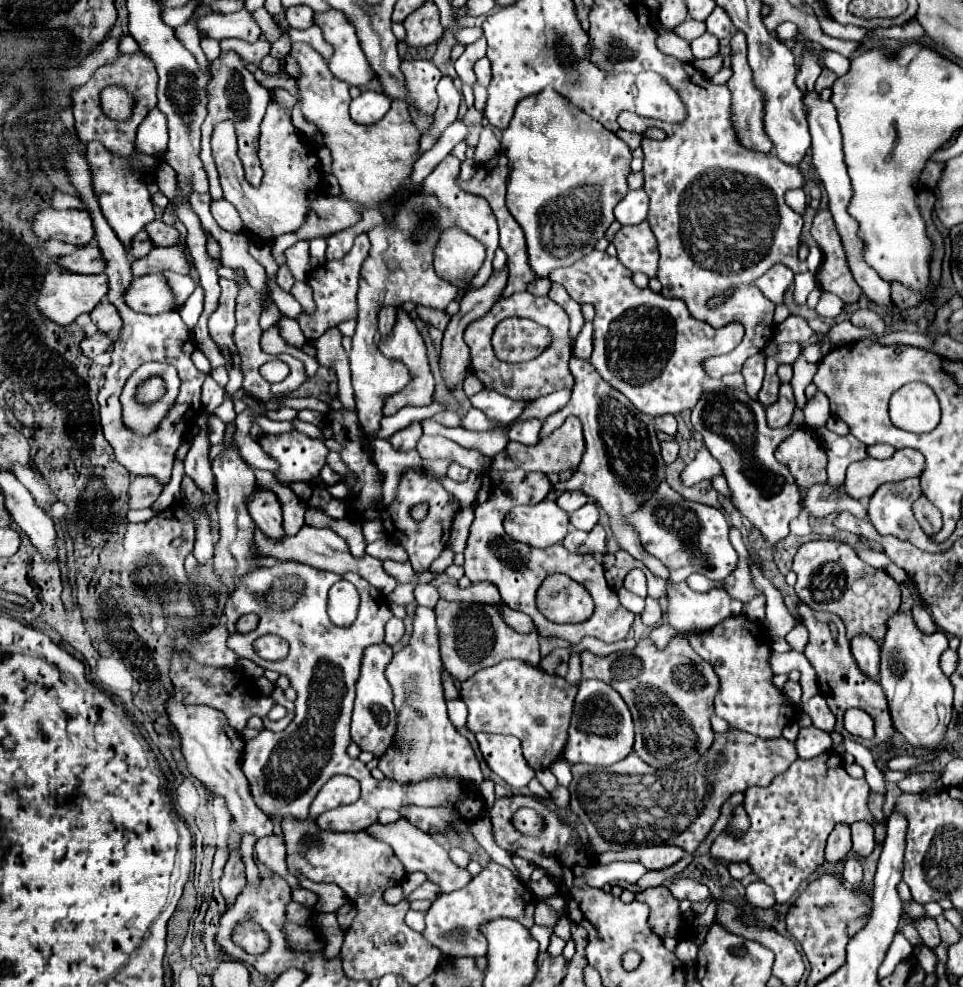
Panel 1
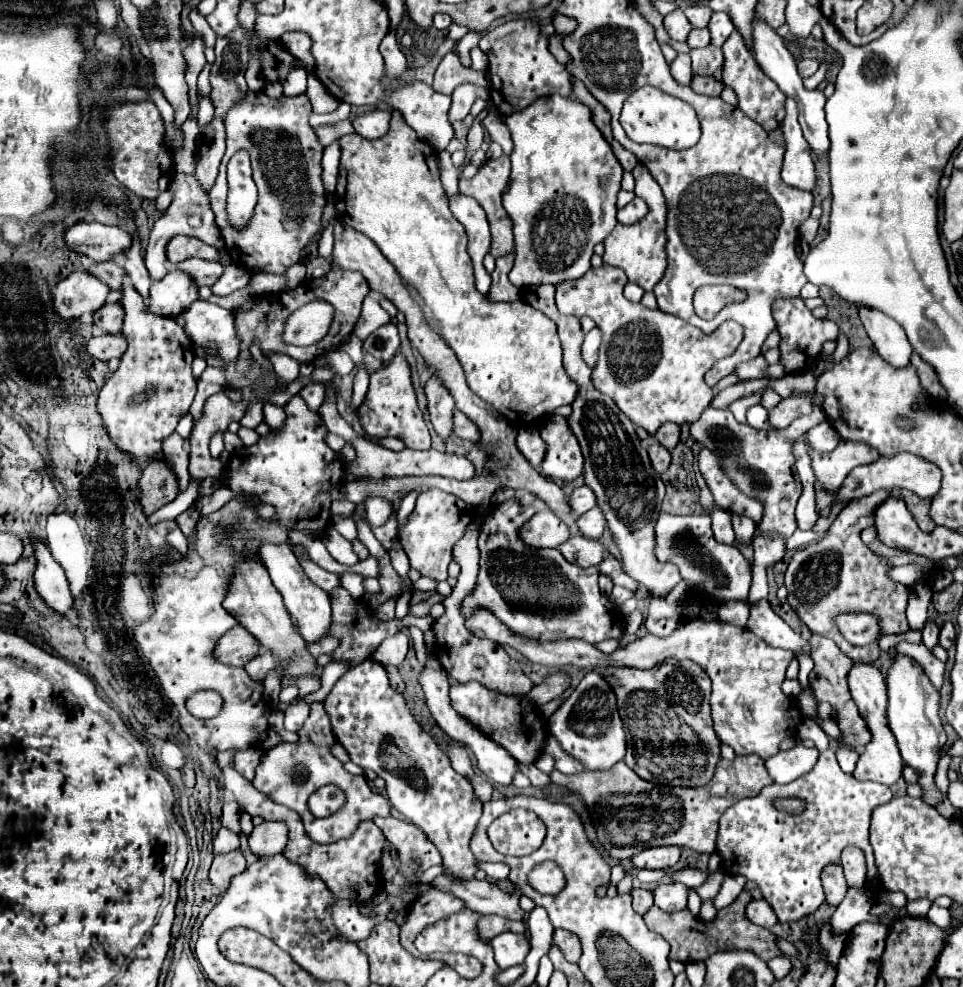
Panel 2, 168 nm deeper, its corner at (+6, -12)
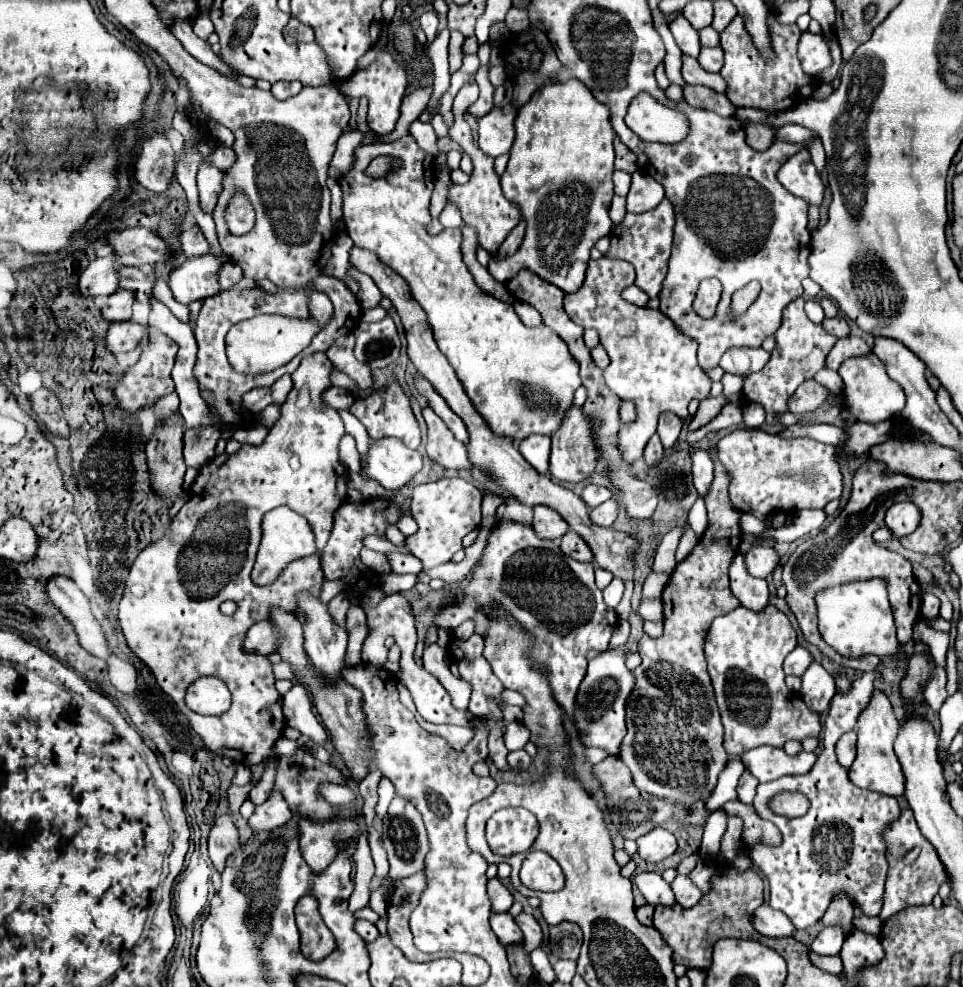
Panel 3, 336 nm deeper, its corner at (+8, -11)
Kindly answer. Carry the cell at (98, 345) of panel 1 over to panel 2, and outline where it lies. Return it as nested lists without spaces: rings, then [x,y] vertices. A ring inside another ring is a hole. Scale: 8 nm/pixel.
[[[97,334],[87,344],[89,356],[101,362],[107,362],[111,358],[121,358],[125,348],[127,348],[127,342],[119,334]]]

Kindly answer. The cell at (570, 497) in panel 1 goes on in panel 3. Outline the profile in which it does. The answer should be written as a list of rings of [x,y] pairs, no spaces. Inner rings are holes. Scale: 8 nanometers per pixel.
[[[585,485],[585,489],[583,489],[583,493],[581,493],[581,497],[583,497],[583,501],[593,509],[593,507],[597,507],[597,505],[601,505],[601,503],[605,503],[607,499],[611,499],[615,493],[609,489],[609,487],[601,487],[601,485]]]

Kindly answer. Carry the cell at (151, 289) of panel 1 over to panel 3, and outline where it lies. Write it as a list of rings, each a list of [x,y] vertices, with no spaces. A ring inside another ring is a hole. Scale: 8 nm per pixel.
[[[213,253],[187,259],[169,275],[169,287],[173,291],[173,297],[179,303],[189,305],[191,301],[215,295],[221,289],[217,277],[221,265],[223,257]]]

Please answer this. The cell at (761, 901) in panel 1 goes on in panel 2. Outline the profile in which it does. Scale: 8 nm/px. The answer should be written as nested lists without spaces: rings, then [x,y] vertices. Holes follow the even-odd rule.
[[[763,898],[761,900],[751,900],[747,904],[747,918],[761,928],[771,928],[773,924],[777,924],[777,916],[775,916],[773,908]]]

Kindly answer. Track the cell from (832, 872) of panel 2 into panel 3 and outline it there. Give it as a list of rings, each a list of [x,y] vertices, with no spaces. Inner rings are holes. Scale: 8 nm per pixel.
[[[837,895],[831,901],[831,907],[827,909],[827,913],[825,913],[825,917],[821,921],[823,921],[823,925],[841,927],[845,931],[845,937],[847,937],[851,933],[851,929],[853,929],[851,919],[853,919],[853,907],[851,907],[849,899],[845,895]]]

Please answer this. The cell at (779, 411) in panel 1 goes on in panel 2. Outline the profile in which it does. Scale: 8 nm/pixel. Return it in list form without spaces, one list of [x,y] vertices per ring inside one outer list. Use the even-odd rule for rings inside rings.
[[[783,398],[773,410],[769,410],[769,422],[773,428],[787,428],[795,418],[811,412],[809,398]]]

